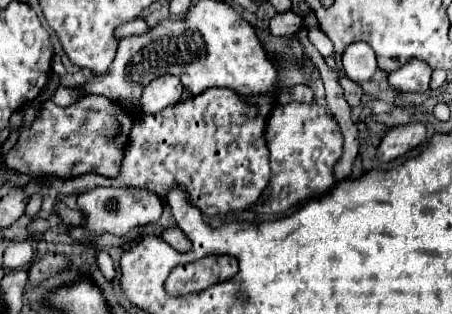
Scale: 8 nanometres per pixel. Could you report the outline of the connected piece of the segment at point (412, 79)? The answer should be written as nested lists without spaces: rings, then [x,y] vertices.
[[[411,58],[401,68],[389,74],[389,86],[397,92],[425,92],[429,90],[431,68],[425,60]]]

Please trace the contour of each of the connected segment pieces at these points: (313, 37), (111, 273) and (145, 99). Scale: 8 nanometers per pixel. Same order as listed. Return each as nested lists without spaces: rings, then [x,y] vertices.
[[[311,28],[311,30],[309,30],[309,40],[311,40],[311,44],[319,50],[319,54],[321,54],[323,58],[327,58],[327,56],[333,54],[333,42],[331,42],[319,28]]]
[[[97,250],[96,264],[108,280],[112,280],[117,276],[117,271],[114,266],[113,260],[107,251]]]
[[[161,76],[155,78],[149,86],[145,86],[143,96],[141,96],[141,104],[143,104],[143,112],[155,114],[167,106],[173,106],[175,102],[181,100],[183,94],[183,84],[177,76]]]

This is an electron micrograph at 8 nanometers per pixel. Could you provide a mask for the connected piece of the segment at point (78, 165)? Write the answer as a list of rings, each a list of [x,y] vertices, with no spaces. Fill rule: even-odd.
[[[89,94],[67,108],[45,102],[33,124],[19,132],[17,144],[5,156],[5,166],[9,172],[27,176],[77,178],[83,172],[117,176],[131,126],[133,116],[105,96]]]

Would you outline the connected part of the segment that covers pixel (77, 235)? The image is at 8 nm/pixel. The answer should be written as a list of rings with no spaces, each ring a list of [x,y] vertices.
[[[95,188],[95,190],[87,190],[85,194],[77,196],[77,206],[85,214],[85,226],[71,230],[71,236],[75,240],[85,240],[89,236],[89,228],[91,230],[103,228],[111,234],[123,236],[133,226],[145,226],[145,224],[157,222],[161,218],[161,212],[163,212],[163,202],[153,192],[143,192],[143,190],[135,190],[135,188]]]

